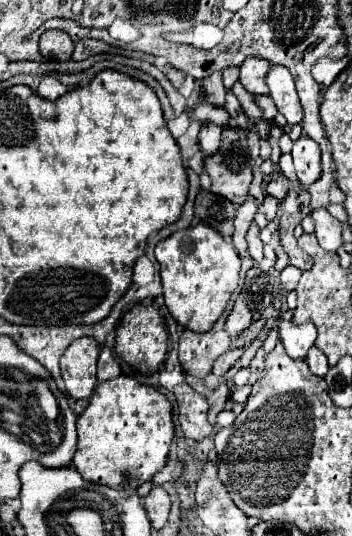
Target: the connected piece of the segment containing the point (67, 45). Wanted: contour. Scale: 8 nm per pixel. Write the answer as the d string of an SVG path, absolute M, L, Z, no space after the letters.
M48 30L40 36L40 54L48 60L66 62L72 58L74 42L72 38L62 30Z

